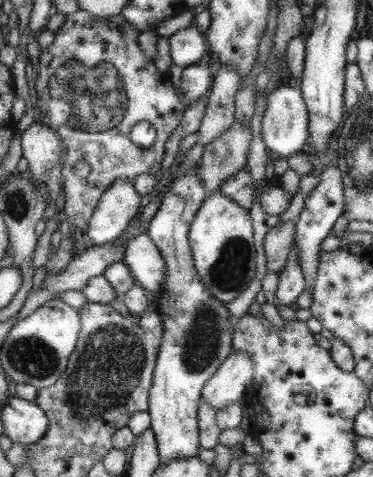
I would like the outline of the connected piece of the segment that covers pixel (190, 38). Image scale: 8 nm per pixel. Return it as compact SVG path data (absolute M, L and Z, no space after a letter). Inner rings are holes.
M194 19L190 27L178 30L169 40L173 64L183 70L204 62L210 53L207 38L200 33Z

